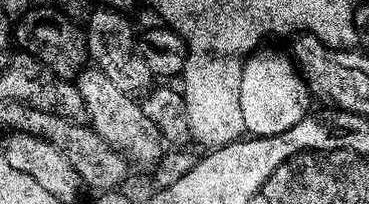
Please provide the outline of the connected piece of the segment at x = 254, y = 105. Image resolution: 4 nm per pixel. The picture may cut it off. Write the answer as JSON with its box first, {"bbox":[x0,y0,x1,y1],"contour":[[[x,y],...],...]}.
{"bbox":[237,48,310,137],"contour":[[[264,48],[255,50],[244,62],[237,112],[242,115],[244,128],[251,136],[273,137],[296,126],[307,116],[310,94],[289,54]]]}

